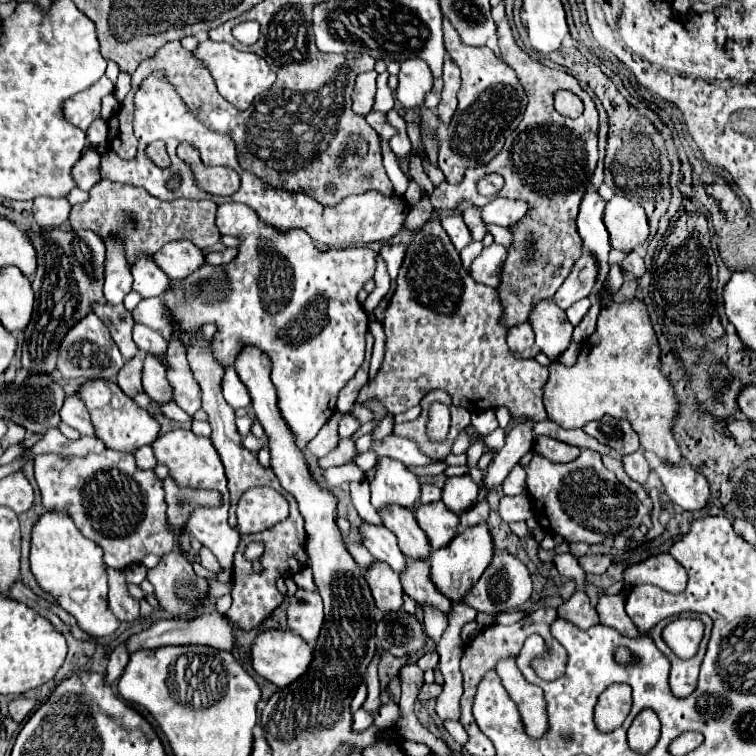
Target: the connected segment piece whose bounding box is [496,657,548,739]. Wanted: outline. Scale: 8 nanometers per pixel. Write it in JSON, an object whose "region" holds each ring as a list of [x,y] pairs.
{"region":[[[512,657],[500,659],[496,665],[496,673],[502,677],[506,691],[520,709],[526,735],[530,735],[532,739],[544,737],[544,733],[548,731],[548,715],[542,689],[538,685],[530,685],[522,677]]]}

